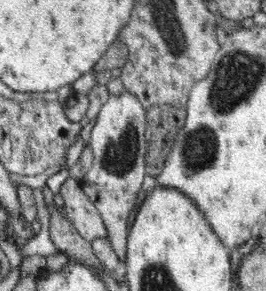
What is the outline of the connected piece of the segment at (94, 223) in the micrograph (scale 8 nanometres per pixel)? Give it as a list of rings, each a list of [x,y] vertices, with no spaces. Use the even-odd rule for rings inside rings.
[[[69,178],[61,186],[59,193],[64,202],[61,211],[84,240],[90,243],[94,238],[108,238],[106,225],[88,195],[82,190],[80,182]]]

